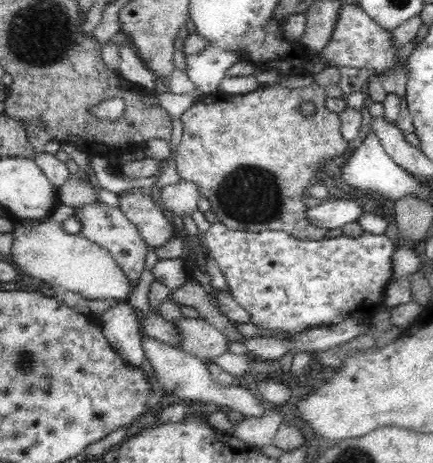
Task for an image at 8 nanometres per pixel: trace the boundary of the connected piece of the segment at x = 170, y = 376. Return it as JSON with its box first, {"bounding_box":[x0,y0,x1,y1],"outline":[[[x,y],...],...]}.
{"bounding_box":[139,331,268,418],"outline":[[[142,331],[139,332],[139,338],[145,358],[148,359],[164,396],[173,396],[190,403],[208,403],[222,408],[227,407],[228,412],[237,410],[248,418],[258,418],[268,409],[268,405],[246,388],[238,388],[238,386],[221,388],[210,377],[207,370],[208,364],[203,364],[200,360],[185,354],[182,350],[170,344],[149,338]]]}

